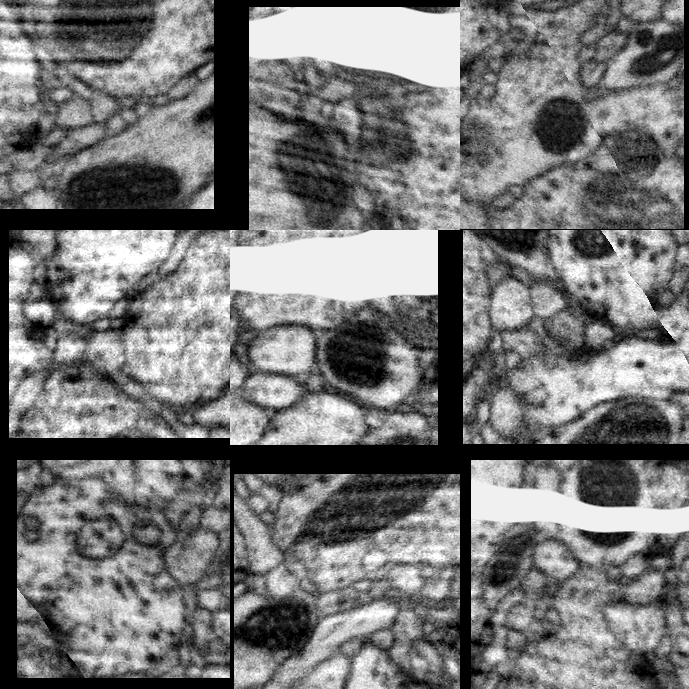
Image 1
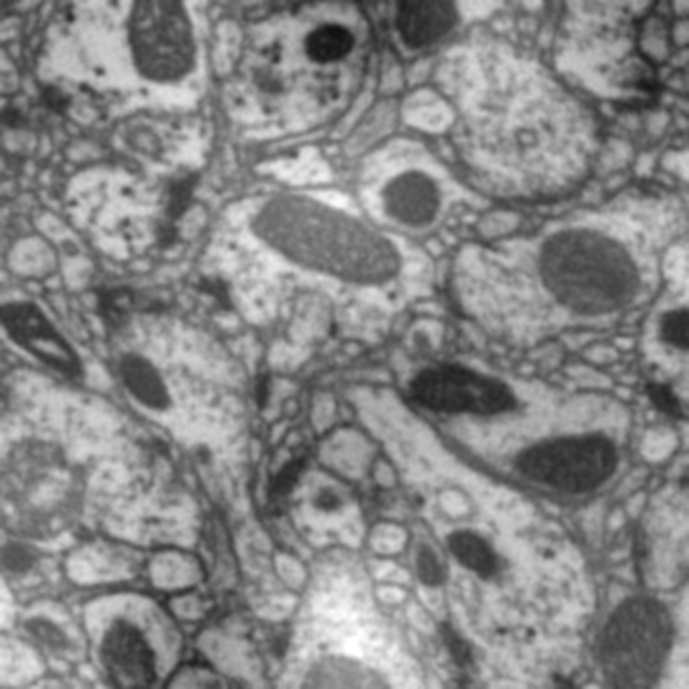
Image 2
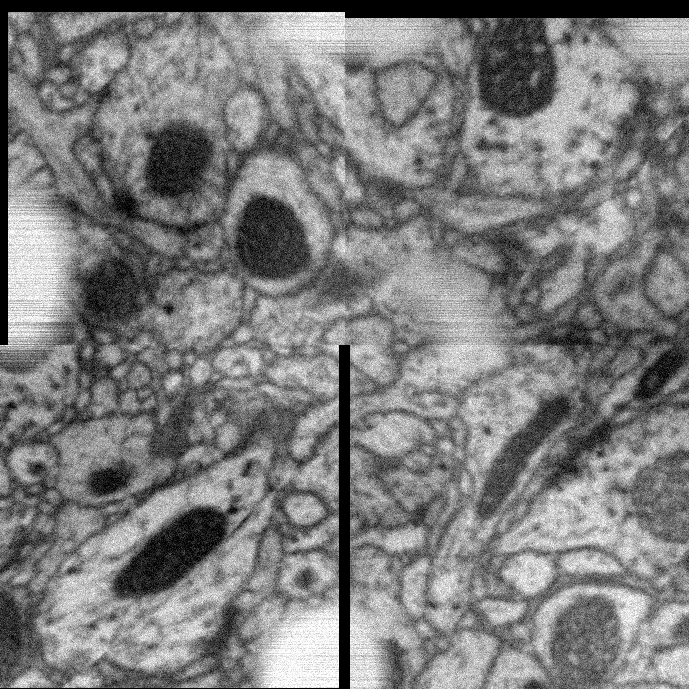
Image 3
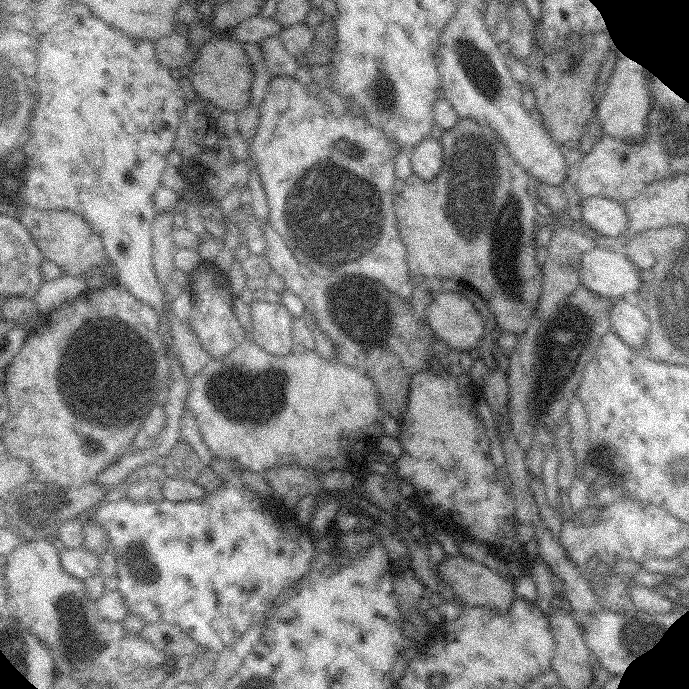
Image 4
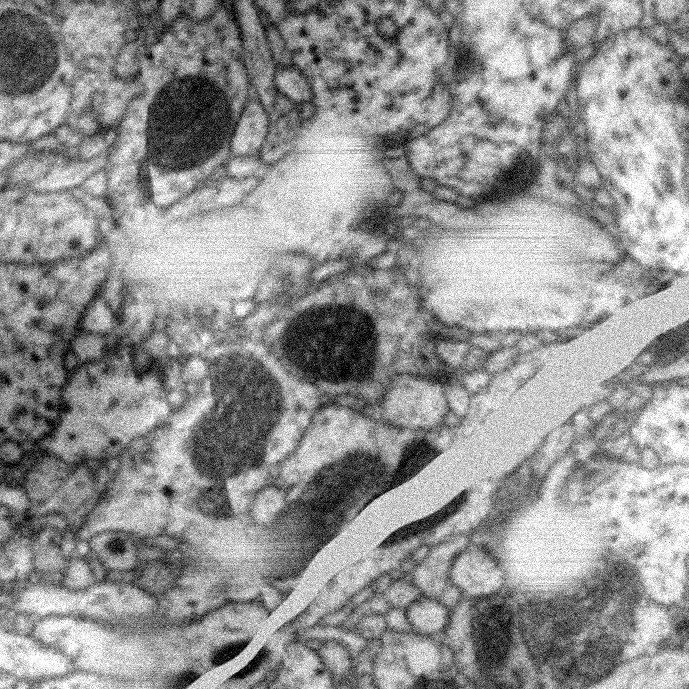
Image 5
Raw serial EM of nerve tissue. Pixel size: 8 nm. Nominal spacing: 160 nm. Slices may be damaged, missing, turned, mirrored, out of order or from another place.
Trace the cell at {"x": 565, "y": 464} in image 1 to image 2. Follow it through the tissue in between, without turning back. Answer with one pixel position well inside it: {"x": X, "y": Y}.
{"x": 346, "y": 453}

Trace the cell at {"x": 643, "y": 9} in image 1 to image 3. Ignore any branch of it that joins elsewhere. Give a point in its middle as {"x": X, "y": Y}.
{"x": 665, "y": 282}

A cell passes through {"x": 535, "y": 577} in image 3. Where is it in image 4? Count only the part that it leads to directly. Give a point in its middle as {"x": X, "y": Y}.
{"x": 605, "y": 272}

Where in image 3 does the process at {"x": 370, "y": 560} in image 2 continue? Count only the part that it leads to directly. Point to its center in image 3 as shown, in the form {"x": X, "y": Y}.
{"x": 411, "y": 540}

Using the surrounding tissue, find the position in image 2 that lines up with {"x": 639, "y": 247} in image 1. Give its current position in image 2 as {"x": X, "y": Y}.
{"x": 269, "y": 84}

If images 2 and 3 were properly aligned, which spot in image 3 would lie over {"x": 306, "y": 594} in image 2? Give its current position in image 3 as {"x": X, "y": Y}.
{"x": 405, "y": 583}

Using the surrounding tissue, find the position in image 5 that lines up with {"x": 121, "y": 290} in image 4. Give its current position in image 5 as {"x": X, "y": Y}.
{"x": 128, "y": 228}

